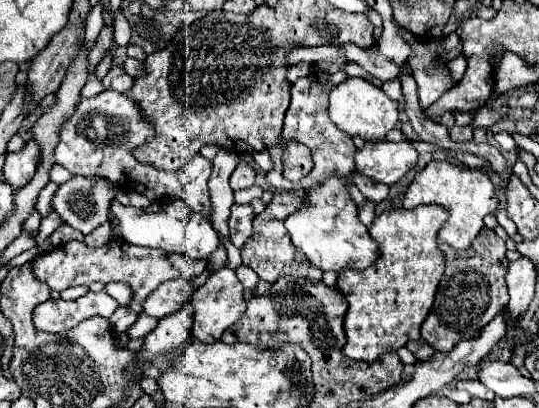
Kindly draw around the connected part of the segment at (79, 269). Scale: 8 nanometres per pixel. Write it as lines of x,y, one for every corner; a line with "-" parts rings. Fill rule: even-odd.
111,239
101,249
89,249
85,243
71,241
71,243
55,247
49,253
37,255
33,261
35,275
55,291
63,291
63,289
75,287
75,285
91,285
95,281
127,283
133,291
131,309
135,313
143,311
141,303
145,301
147,293
153,291
159,283
175,279
175,277
193,279
193,273
201,275
205,271
205,267
207,267
205,259
195,261
195,259
187,259
185,255
169,255
169,253
147,249
147,247
135,247
135,245
129,245
127,241
121,241
121,239

